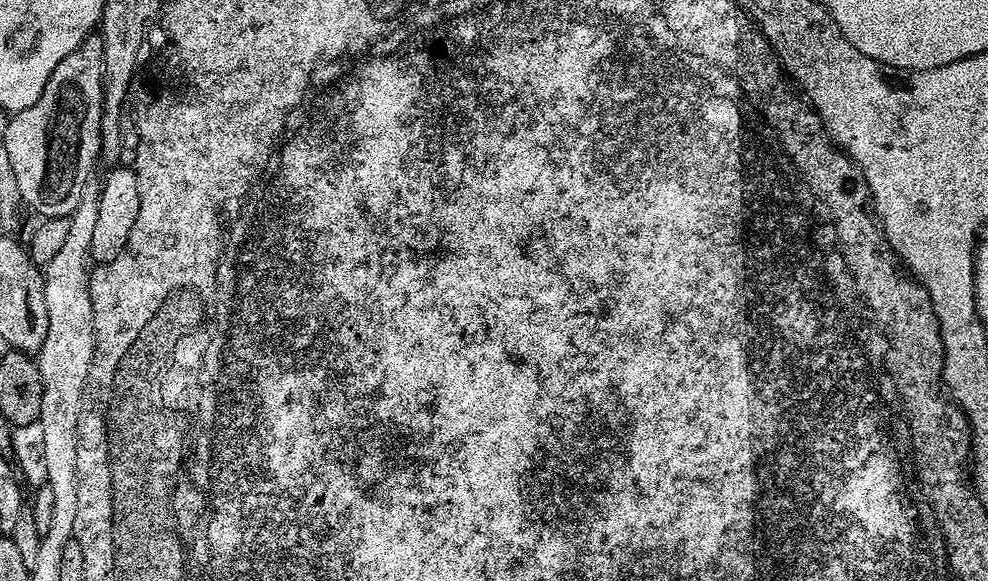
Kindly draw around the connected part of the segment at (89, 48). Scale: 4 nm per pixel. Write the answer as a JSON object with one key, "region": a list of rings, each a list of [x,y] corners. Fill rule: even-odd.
{"region":[[[89,34],[85,40],[78,46],[78,50],[74,50],[70,54],[66,54],[66,58],[62,58],[62,62],[58,62],[58,66],[54,66],[54,74],[50,74],[48,76],[48,80],[43,84],[40,90],[40,97],[34,100],[29,108],[19,109],[9,119],[8,125],[6,126],[6,158],[9,159],[9,168],[13,172],[13,177],[16,180],[16,190],[19,193],[19,199],[23,201],[25,204],[28,203],[30,207],[33,208],[34,211],[37,212],[37,217],[47,218],[49,216],[67,216],[71,217],[72,211],[78,206],[78,202],[82,198],[82,190],[86,186],[86,182],[93,175],[92,167],[95,164],[98,164],[98,157],[100,155],[100,111],[102,110],[102,106],[104,105],[104,55],[102,54],[102,38],[98,34]]]}

